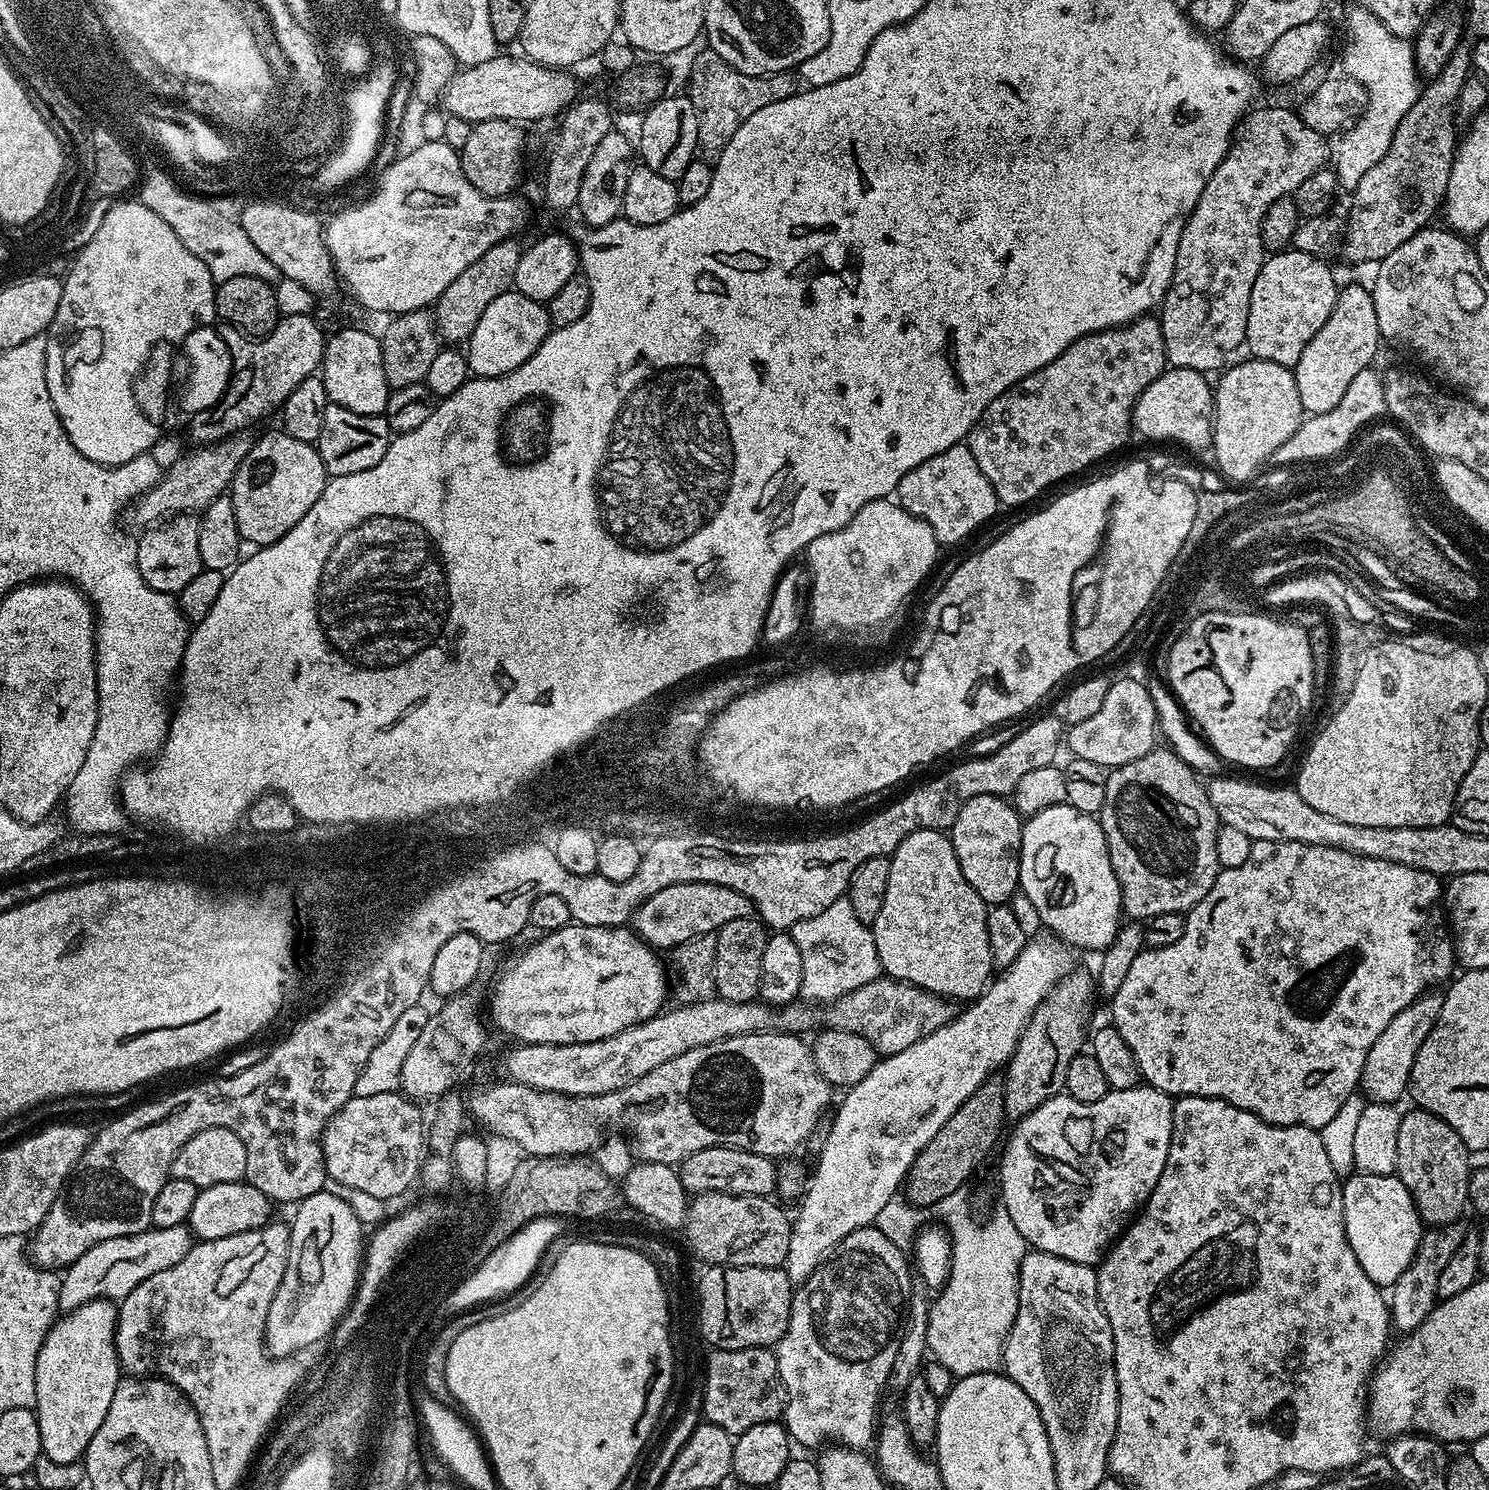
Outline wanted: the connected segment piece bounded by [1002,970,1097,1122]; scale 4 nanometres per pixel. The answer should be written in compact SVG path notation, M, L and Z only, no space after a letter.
M1073 970L1053 988L1028 1019L1018 1038L1018 1046L1002 1072L1004 1115L1009 1121L1020 1120L1042 1102L1061 1095L1066 1082L1066 1066L1081 1055L1089 1035L1088 1019L1092 1016L1092 996L1097 995L1091 975Z

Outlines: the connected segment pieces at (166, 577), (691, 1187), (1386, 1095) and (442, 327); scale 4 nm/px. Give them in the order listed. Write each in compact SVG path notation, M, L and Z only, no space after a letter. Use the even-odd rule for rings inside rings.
M195 515L170 516L167 520L139 533L136 540L138 570L154 590L178 594L204 568L198 554L199 519Z
M708 1148L690 1154L678 1164L680 1181L685 1192L725 1192L735 1196L771 1197L778 1188L778 1168L769 1157L759 1156L746 1149ZM773 1192L773 1193L772 1193Z
M1425 994L1419 996L1406 1010L1398 1010L1386 1030L1378 1034L1374 1046L1370 1046L1370 1054L1366 1054L1366 1062L1362 1066L1362 1074L1358 1085L1359 1091L1373 1104L1391 1104L1399 1101L1400 1095L1408 1092L1410 1070L1414 1066L1414 1058L1418 1050L1422 1050L1422 1042L1434 1030L1434 1022L1438 1022L1438 1014L1442 1014L1443 995Z
M509 238L490 246L478 262L470 262L446 290L436 300L434 305L434 319L436 321L436 330L440 334L441 341L447 342L452 346L463 345L474 334L474 326L478 326L478 318L482 318L482 313L498 294L506 294L516 283L516 271L522 251L522 244L519 239Z

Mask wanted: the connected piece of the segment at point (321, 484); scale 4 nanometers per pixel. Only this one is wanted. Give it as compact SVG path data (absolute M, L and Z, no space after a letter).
M283 430L268 432L261 440L257 439L240 463L240 468L234 474L230 495L234 506L234 518L238 518L238 530L241 541L252 543L252 546L263 546L278 542L289 530L318 502L324 492L330 477L324 468L319 452L313 445L298 442L298 438L290 438L290 434Z

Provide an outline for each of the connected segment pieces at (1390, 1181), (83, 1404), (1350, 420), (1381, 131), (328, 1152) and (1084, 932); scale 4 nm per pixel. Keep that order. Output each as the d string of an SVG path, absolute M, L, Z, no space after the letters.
M1356 1172L1347 1177L1343 1181L1342 1187L1344 1189L1342 1194L1344 1225L1346 1226L1346 1238L1350 1242L1350 1250L1354 1250L1354 1258L1358 1258L1358 1266L1362 1266L1362 1270L1366 1270L1366 1278L1370 1278L1370 1282L1381 1286L1391 1286L1410 1266L1415 1251L1418 1250L1420 1237L1426 1231L1412 1201L1410 1190L1406 1190L1406 1186L1402 1186L1402 1182L1396 1175L1379 1176L1365 1172Z
M92 1300L65 1313L45 1334L38 1350L34 1383L37 1387L37 1402L34 1409L38 1418L38 1434L42 1438L41 1453L56 1463L74 1463L83 1457L90 1446L90 1438L98 1434L106 1410L114 1399L114 1390L122 1379L120 1359L116 1353L117 1305L111 1300Z
M1370 366L1361 370L1354 377L1354 382L1346 386L1346 394L1342 394L1342 400L1338 402L1338 406L1334 406L1334 410L1317 416L1309 415L1301 420L1298 430L1294 430L1294 434L1290 434L1290 438L1286 438L1286 442L1282 442L1282 446L1272 452L1271 463L1276 466L1297 466L1309 462L1331 461L1347 449L1361 430L1379 421L1385 412L1384 378L1379 371L1375 372L1375 367Z
M1367 6L1352 8L1348 12L1348 45L1344 48L1342 72L1351 80L1357 80L1368 92L1364 113L1343 133L1344 152L1356 156L1355 171L1362 173L1384 157L1394 138L1394 130L1398 130L1398 122L1406 118L1406 110L1414 106L1420 95L1422 84L1416 71L1413 41L1392 34Z
M399 1091L387 1092L386 1094L370 1094L369 1096L353 1095L344 1105L332 1116L332 1121L324 1127L322 1143L324 1146L324 1168L328 1171L328 1180L337 1180L344 1188L353 1188L356 1192L361 1192L364 1196L373 1196L376 1200L392 1200L395 1196L400 1196L411 1184L417 1183L420 1175L420 1166L426 1155L426 1116L420 1113L421 1105L408 1099Z
M1067 802L1050 806L1023 821L1019 891L1024 892L1030 902L1034 902L1041 925L1076 950L1089 948L1099 953L1108 948L1110 942L1114 942L1115 934L1122 925L1122 897L1114 866L1110 866L1106 834L1096 816L1082 814L1082 810L1074 810L1074 806Z

